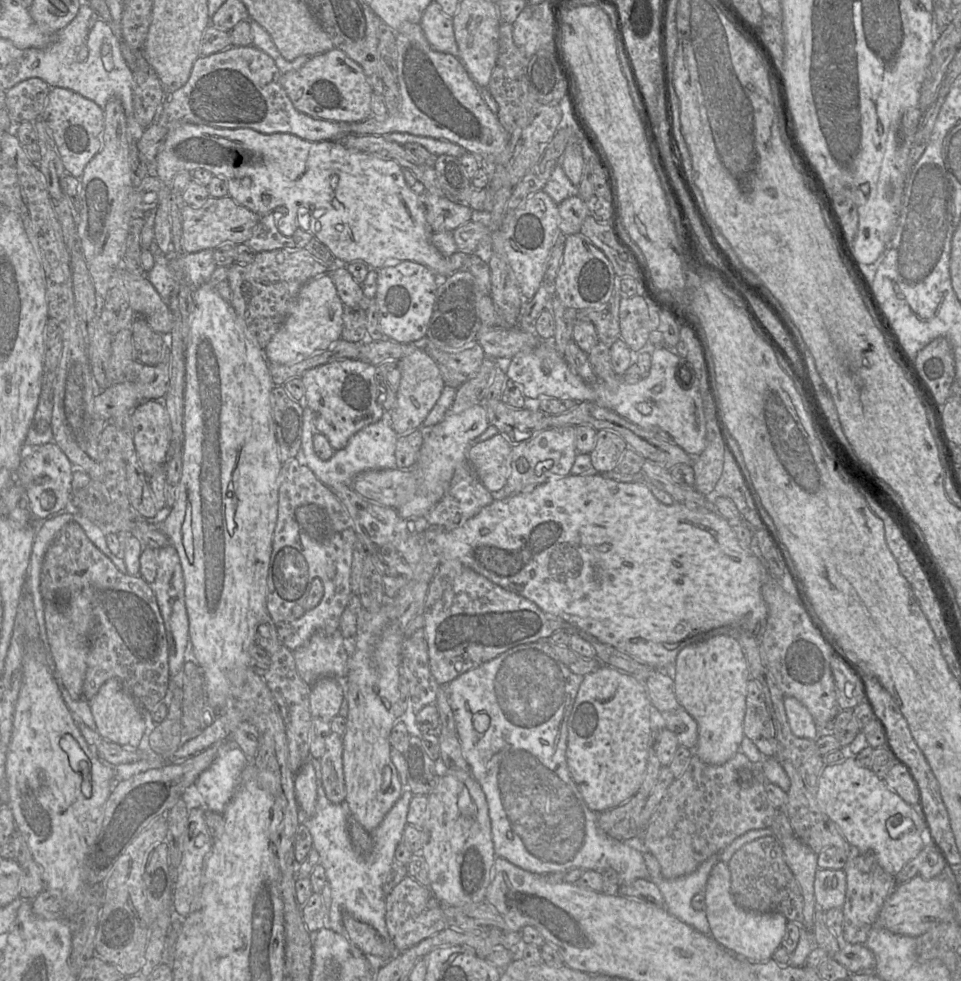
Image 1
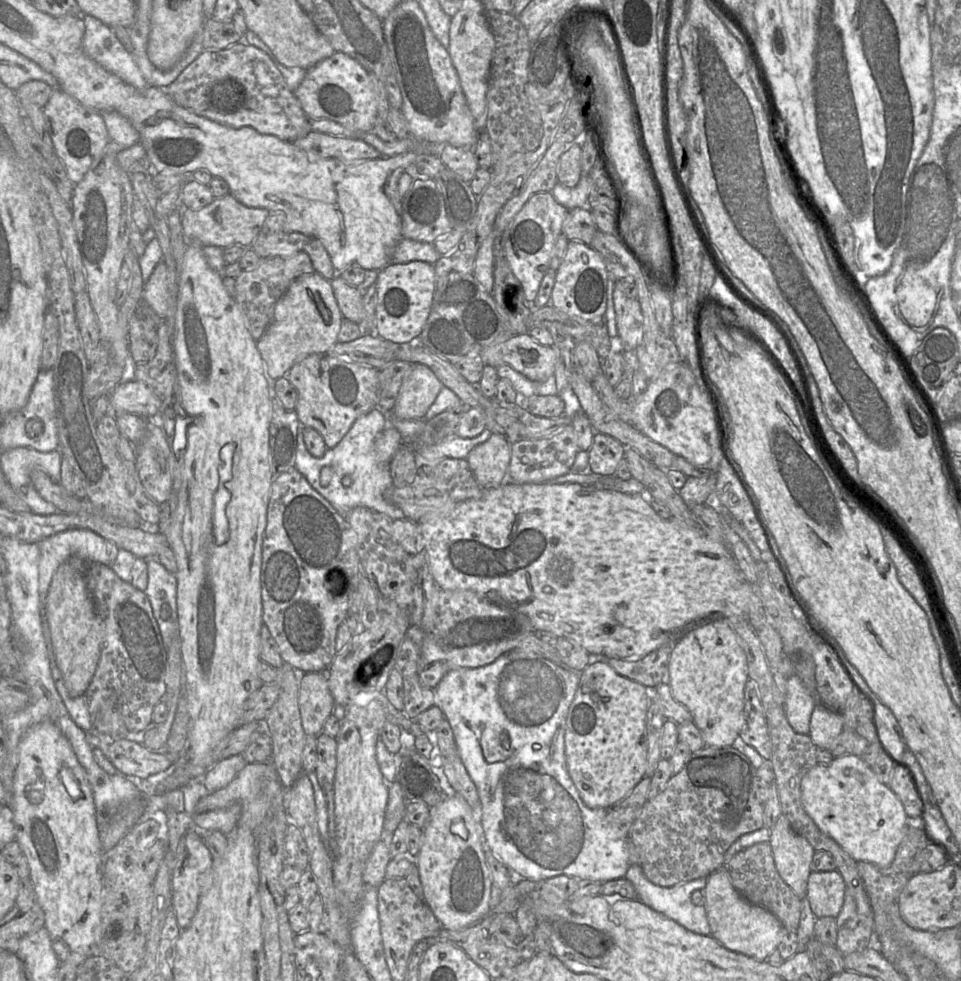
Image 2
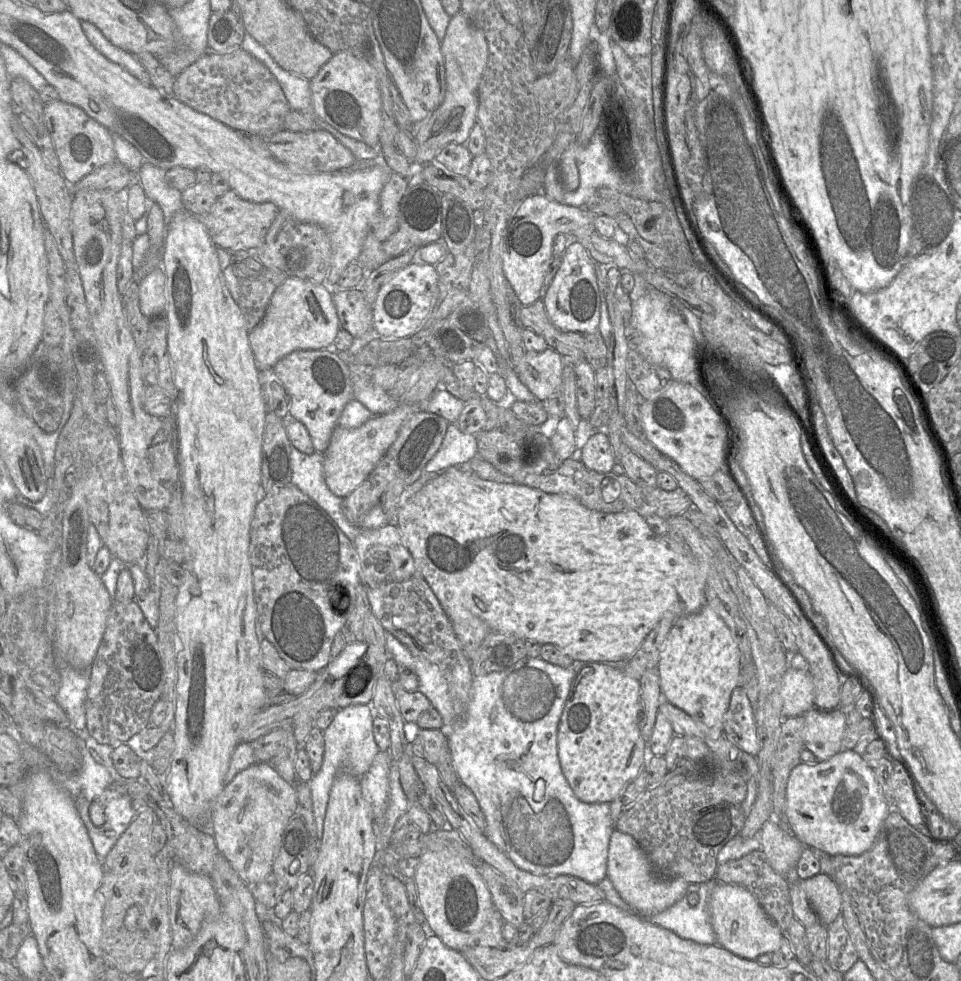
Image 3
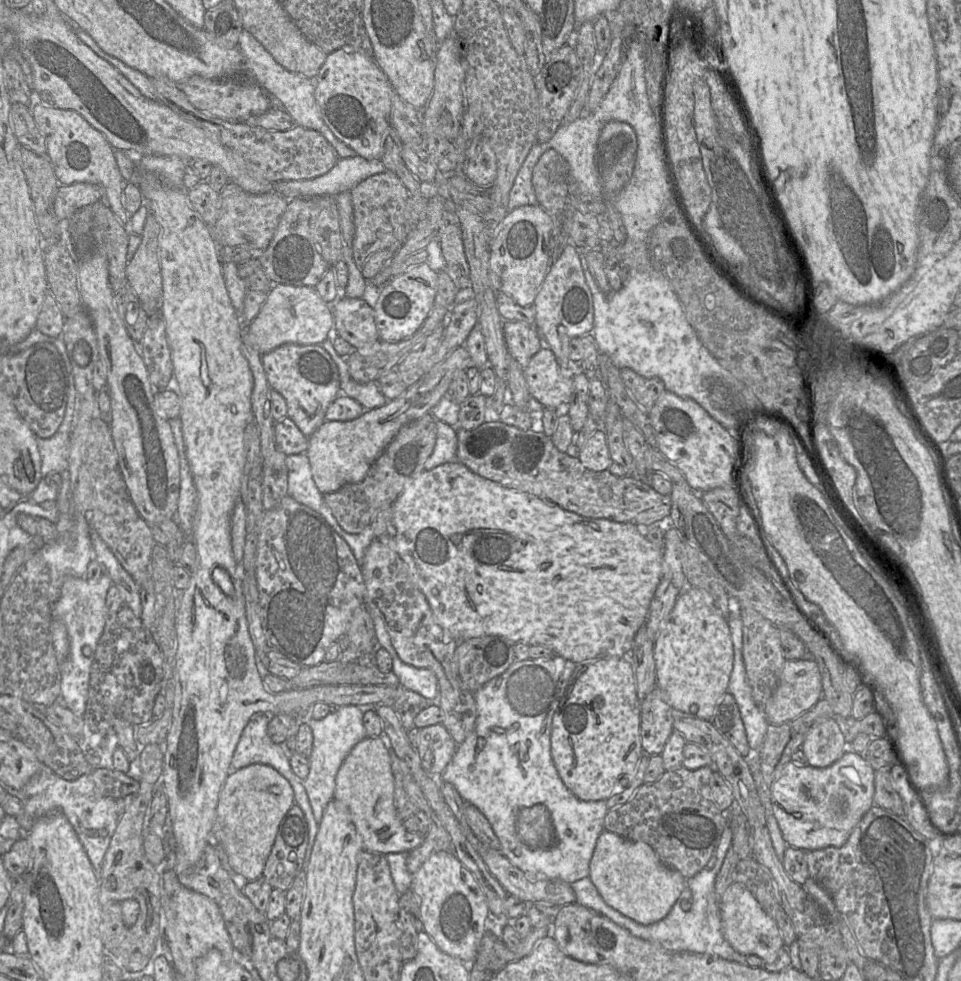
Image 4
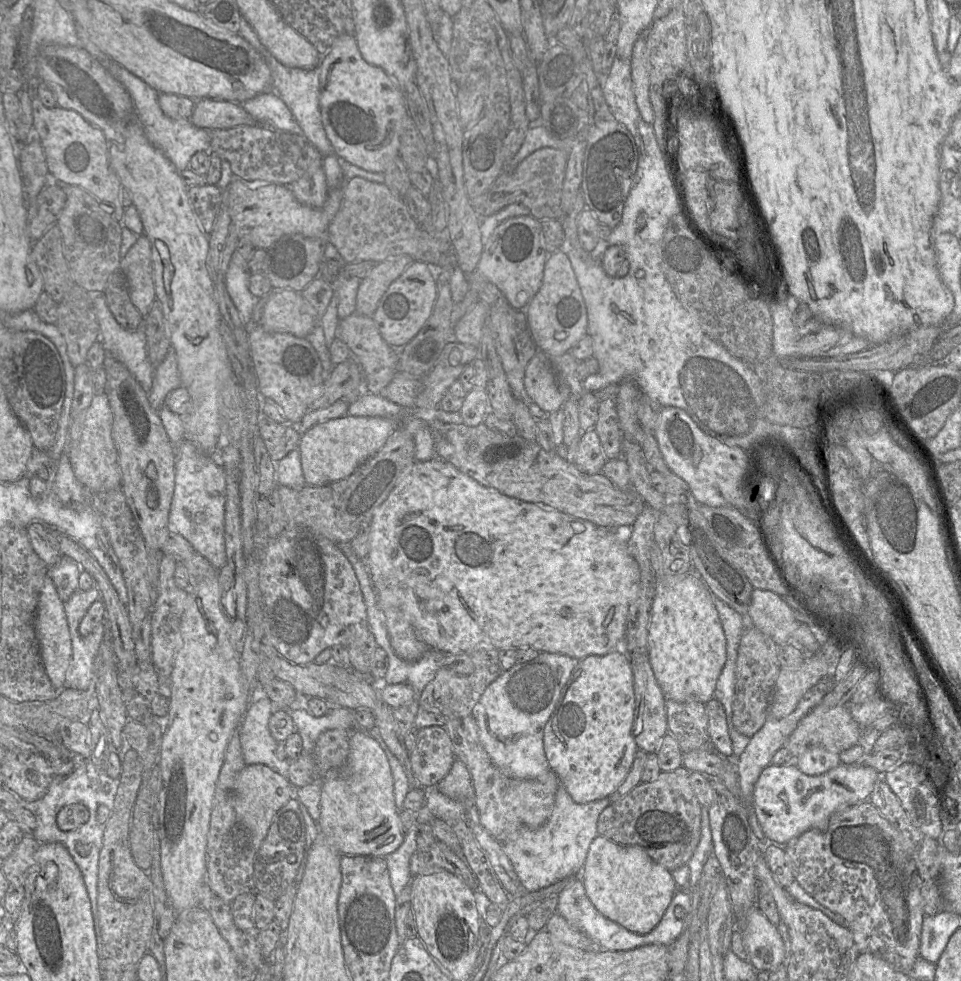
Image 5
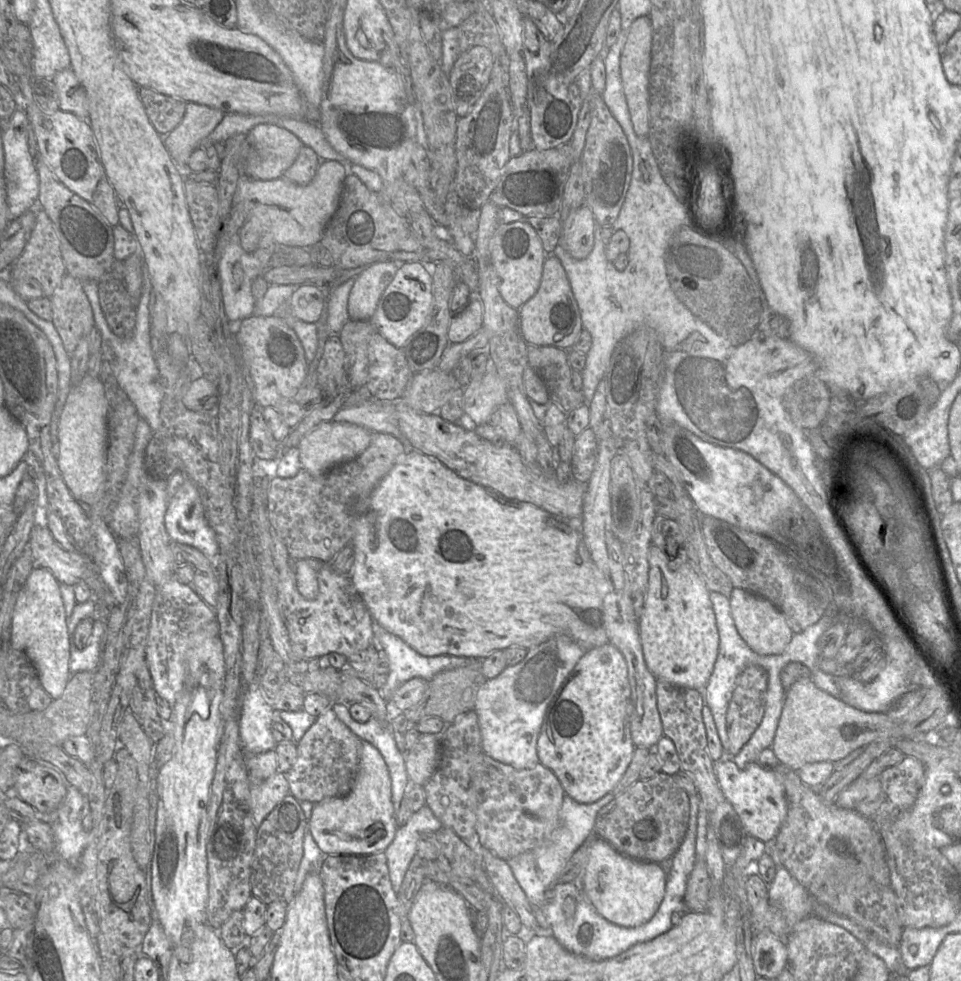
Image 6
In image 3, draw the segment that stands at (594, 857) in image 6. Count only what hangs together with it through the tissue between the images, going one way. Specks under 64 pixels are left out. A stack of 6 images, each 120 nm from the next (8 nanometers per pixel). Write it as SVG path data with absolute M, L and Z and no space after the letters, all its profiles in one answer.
M616 829L608 847L607 878L621 898L642 916L651 916L668 909L685 895L689 885L683 878L657 873L640 844L631 835Z

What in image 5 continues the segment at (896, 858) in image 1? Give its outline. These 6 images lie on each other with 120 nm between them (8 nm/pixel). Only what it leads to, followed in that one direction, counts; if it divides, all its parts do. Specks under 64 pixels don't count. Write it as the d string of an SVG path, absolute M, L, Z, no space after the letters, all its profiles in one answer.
M770 764L755 784L751 805L765 836L777 843L788 843L807 830L826 830L835 812L869 800L880 776L867 764L839 764L815 776L804 774L796 765Z

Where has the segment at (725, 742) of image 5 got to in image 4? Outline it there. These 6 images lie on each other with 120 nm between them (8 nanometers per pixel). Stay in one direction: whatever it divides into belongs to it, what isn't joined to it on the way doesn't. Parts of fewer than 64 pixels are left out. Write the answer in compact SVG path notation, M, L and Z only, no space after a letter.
M727 692L722 696L711 722L741 755L747 756L751 748L738 704L732 694Z

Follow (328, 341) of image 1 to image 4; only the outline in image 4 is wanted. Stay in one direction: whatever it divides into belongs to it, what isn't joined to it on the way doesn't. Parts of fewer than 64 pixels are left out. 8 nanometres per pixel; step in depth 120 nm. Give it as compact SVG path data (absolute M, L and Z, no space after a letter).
M274 284L246 333L251 344L265 354L287 343L320 345L327 338L333 322L332 307L321 299L315 288Z

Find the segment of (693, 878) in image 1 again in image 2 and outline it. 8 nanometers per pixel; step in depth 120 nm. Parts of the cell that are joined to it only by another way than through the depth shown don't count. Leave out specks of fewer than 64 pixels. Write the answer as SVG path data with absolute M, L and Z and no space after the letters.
M631 864L624 878L629 880L635 887L637 899L652 908L654 911L665 915L671 920L674 920L691 932L705 936L711 935L704 904L697 906L691 901L693 891L700 891L706 887L707 877L690 880L672 887L661 887L653 884L647 879L641 865Z

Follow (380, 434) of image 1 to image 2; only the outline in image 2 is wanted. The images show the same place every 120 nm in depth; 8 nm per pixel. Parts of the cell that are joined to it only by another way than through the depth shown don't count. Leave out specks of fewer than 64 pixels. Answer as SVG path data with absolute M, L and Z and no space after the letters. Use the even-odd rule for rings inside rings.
M374 408L358 417L334 448L327 448L322 457L314 457L307 450L303 439L306 426L299 421L295 468L343 516L356 507L366 507L393 519L404 519L403 511L389 501L389 492L393 488L389 463L379 462L376 456L375 440L387 426L383 412ZM324 467L332 469L331 481L327 485L321 484L321 470ZM344 476L352 479L348 487L342 484Z

